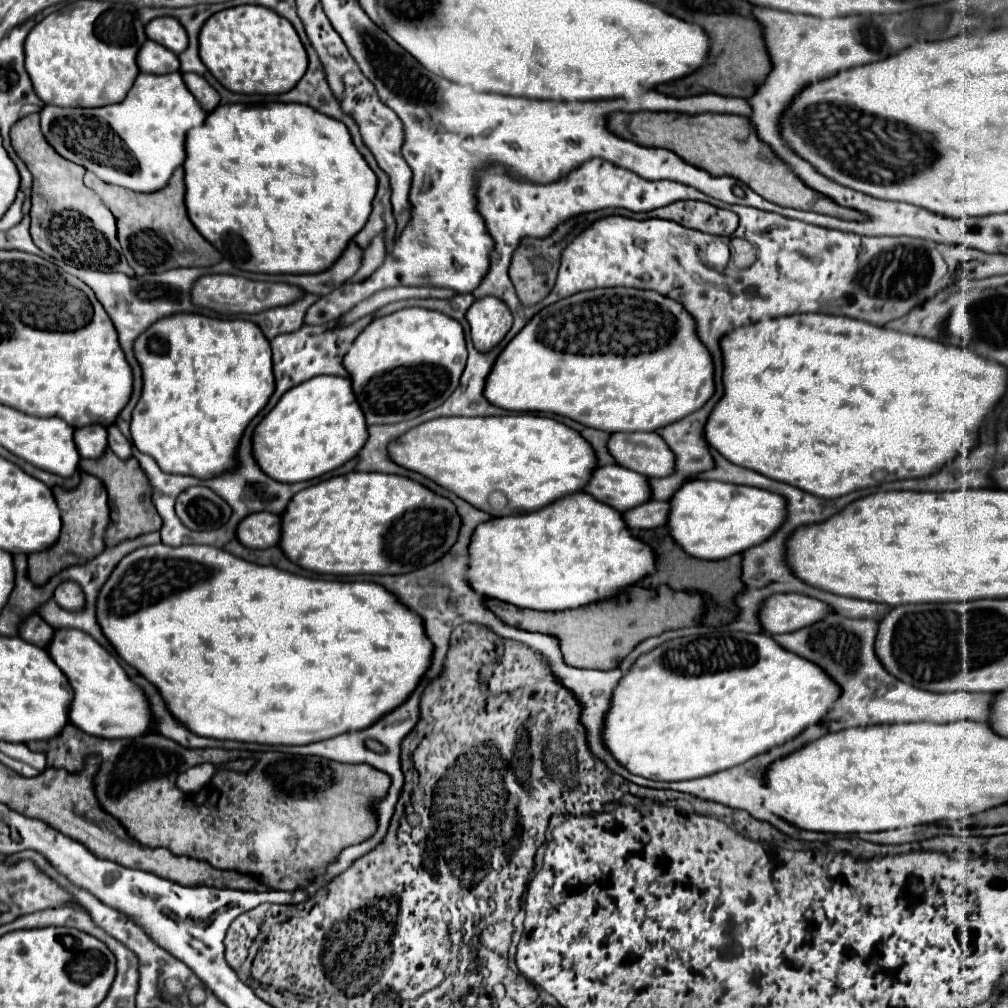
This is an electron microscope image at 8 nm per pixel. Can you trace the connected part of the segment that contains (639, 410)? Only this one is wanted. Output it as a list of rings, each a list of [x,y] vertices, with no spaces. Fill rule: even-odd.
[[[603,288],[603,290],[585,290],[577,292],[569,298],[563,298],[555,304],[545,306],[539,310],[521,330],[519,334],[501,350],[497,356],[483,390],[483,396],[487,400],[503,410],[513,412],[549,412],[557,416],[567,416],[575,422],[581,422],[583,426],[597,428],[603,432],[653,432],[655,428],[661,428],[663,424],[671,424],[675,420],[681,420],[683,416],[699,410],[715,392],[713,384],[713,364],[711,354],[707,354],[707,348],[699,344],[699,338],[695,336],[695,320],[691,320],[691,314],[675,300],[661,296],[653,290],[637,290],[637,288]]]

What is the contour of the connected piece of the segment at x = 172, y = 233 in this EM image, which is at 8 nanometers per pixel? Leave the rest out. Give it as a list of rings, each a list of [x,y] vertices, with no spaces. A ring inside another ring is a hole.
[[[179,166],[165,188],[149,194],[131,192],[121,186],[105,184],[95,174],[87,172],[85,182],[111,208],[117,218],[117,232],[123,254],[137,276],[149,272],[165,272],[179,266],[213,266],[223,256],[197,232],[185,210],[185,182],[183,166]]]

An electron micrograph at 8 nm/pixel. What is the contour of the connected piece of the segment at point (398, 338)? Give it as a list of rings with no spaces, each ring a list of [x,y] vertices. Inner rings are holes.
[[[403,308],[389,316],[375,318],[355,338],[349,352],[343,356],[343,368],[347,368],[349,372],[355,400],[361,406],[367,424],[395,424],[417,418],[419,414],[443,404],[459,386],[465,360],[467,360],[465,334],[457,320],[437,310]]]

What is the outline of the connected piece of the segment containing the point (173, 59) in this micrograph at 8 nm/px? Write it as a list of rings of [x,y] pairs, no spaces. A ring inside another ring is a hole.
[[[147,40],[143,44],[143,50],[139,50],[137,64],[141,72],[149,72],[149,74],[169,74],[179,70],[177,54],[151,40]]]

